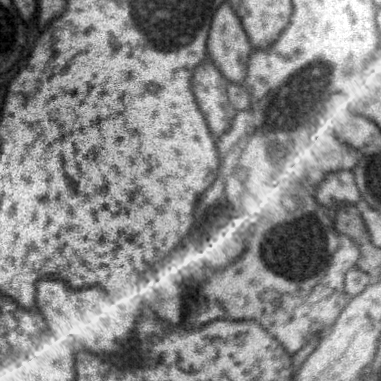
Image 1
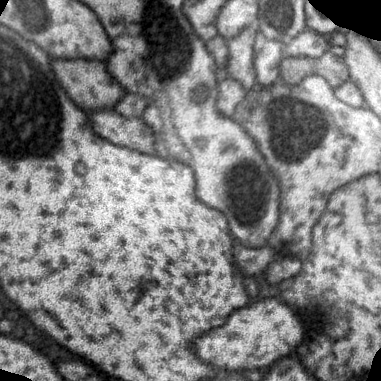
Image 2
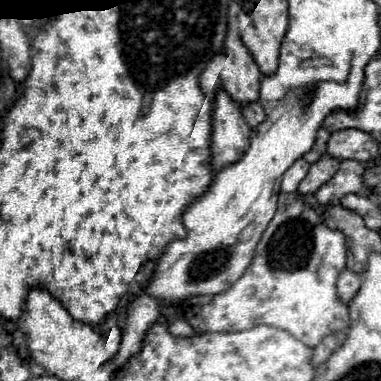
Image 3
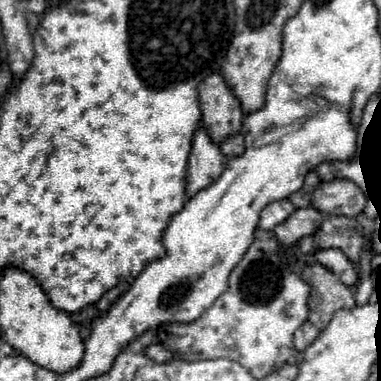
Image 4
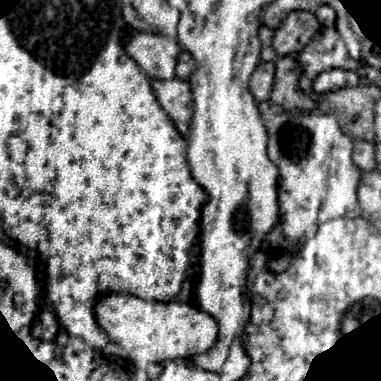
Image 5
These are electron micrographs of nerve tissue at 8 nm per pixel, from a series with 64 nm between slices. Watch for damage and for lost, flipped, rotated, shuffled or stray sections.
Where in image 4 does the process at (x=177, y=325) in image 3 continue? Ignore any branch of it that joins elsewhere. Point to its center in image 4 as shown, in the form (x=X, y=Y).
(x=158, y=354)

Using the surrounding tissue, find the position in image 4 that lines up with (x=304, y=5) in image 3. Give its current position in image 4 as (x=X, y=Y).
(x=303, y=37)

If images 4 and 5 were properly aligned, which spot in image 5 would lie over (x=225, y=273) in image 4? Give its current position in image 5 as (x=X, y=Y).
(x=263, y=162)

